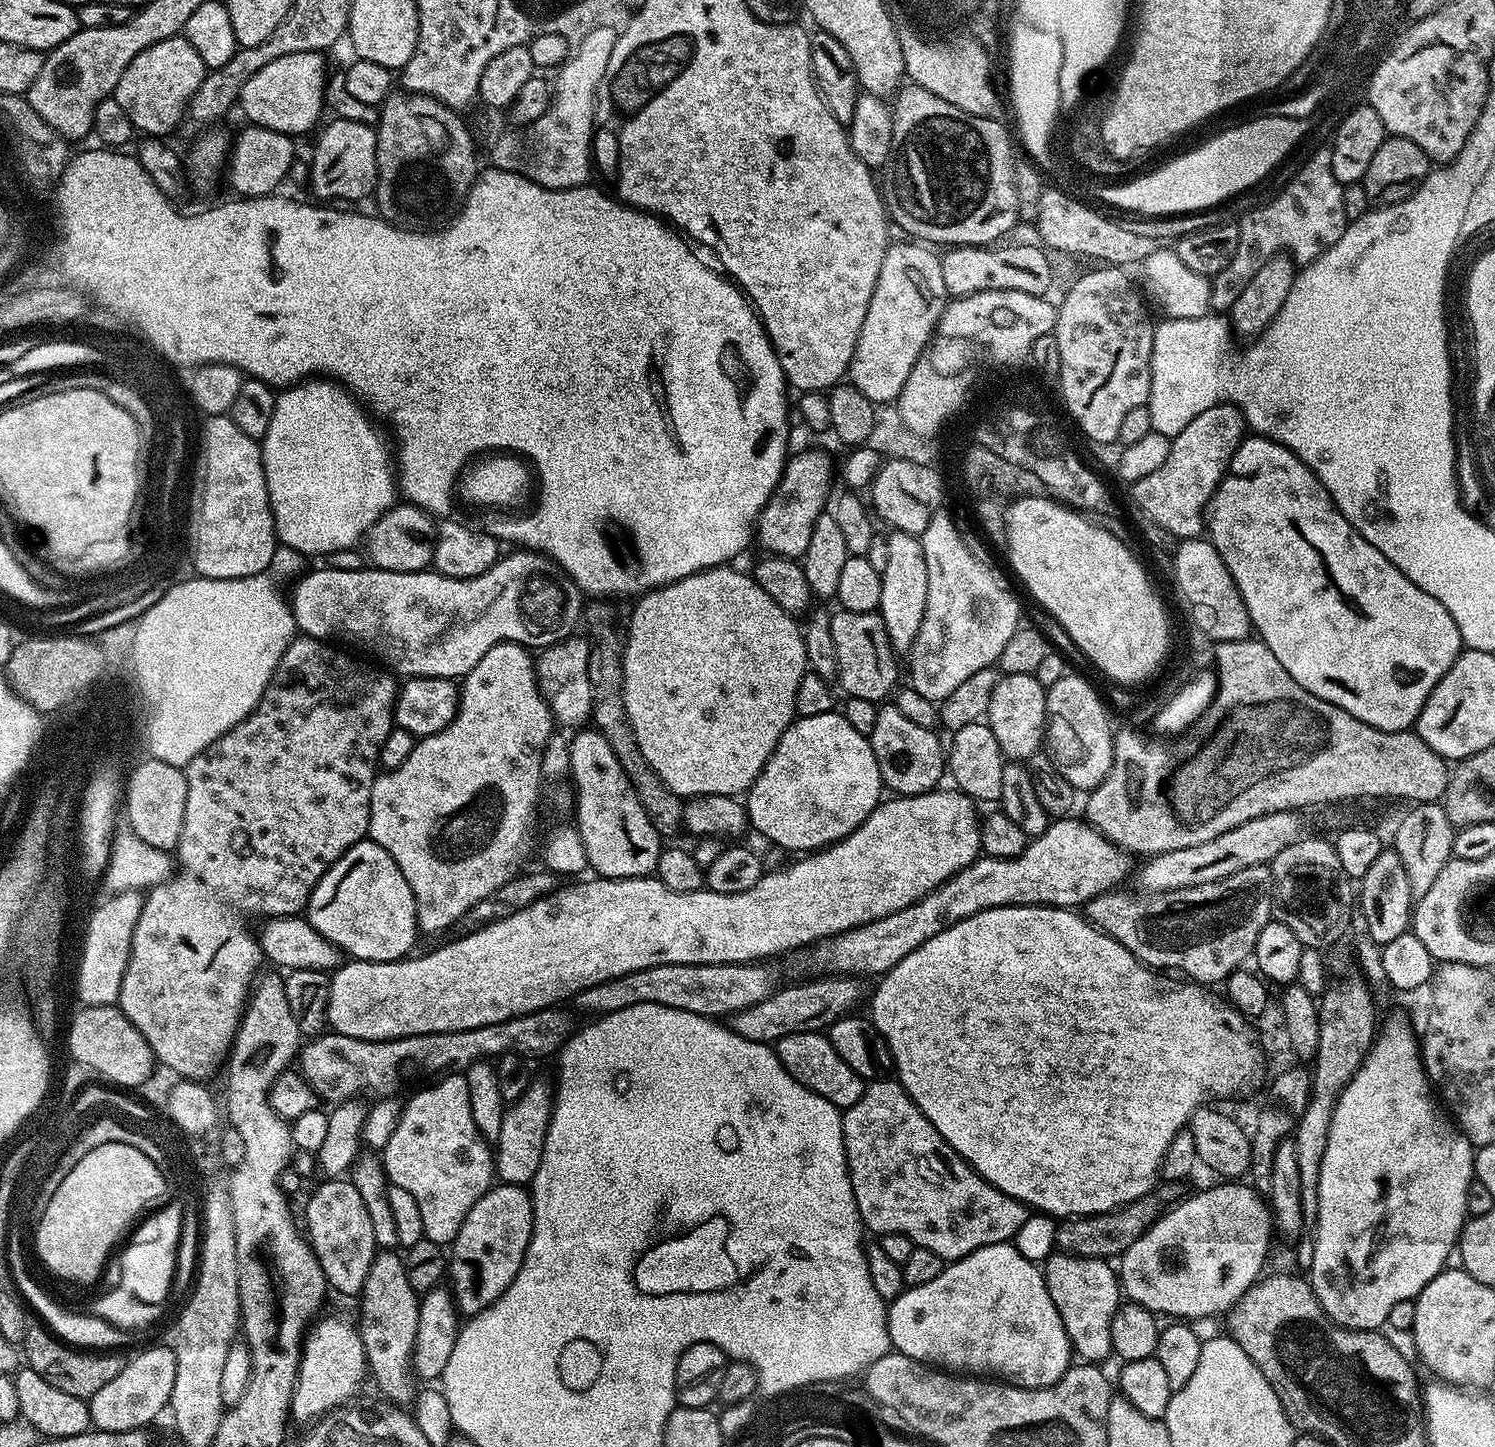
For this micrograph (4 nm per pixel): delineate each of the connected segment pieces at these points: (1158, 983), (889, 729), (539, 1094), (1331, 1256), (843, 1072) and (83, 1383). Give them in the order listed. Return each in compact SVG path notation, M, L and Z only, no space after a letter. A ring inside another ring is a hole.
M1020 904L1019 906L1006 906L1005 908L991 908L982 910L973 916L967 916L965 920L959 920L957 924L949 924L941 930L934 938L930 938L918 950L906 954L898 966L894 966L890 971L879 977L876 993L872 996L872 1013L870 1019L872 1024L882 1034L882 1038L888 1044L888 1049L892 1055L892 1066L895 1079L899 1080L907 1092L908 1097L930 1118L934 1130L946 1138L946 1142L961 1156L970 1167L990 1186L994 1186L1010 1198L1018 1202L1031 1206L1037 1213L1044 1213L1053 1218L1075 1218L1078 1216L1097 1216L1103 1212L1112 1212L1116 1208L1121 1208L1124 1204L1134 1202L1138 1198L1148 1195L1157 1187L1160 1176L1160 1163L1166 1154L1166 1146L1170 1146L1170 1141L1174 1134L1185 1131L1188 1119L1194 1115L1197 1108L1203 1108L1209 1102L1219 1102L1221 1100L1231 1100L1245 1095L1249 1085L1257 1081L1257 1076L1266 1076L1266 1070L1260 1066L1260 1055L1256 1049L1256 1040L1253 1039L1252 1032L1245 1027L1244 1021L1247 1019L1232 1004L1229 1004L1223 995L1215 996L1211 987L1195 982L1185 982L1183 979L1171 980L1171 975L1161 974L1144 964L1122 942L1114 942L1100 928L1089 924L1087 919L1079 911L1070 908L1046 908L1043 904Z
M888 702L878 707L878 722L874 722L874 730L871 734L872 749L874 758L878 758L878 770L885 789L896 796L921 796L924 792L933 791L940 779L946 776L946 748L936 737L937 733L926 726L917 726L915 722L910 722L902 710L896 708L895 703Z
M536 1078L528 1085L522 1098L511 1101L505 1107L502 1131L494 1142L494 1176L499 1183L531 1185L534 1174L538 1174L538 1166L542 1163L542 1146L546 1130L550 1126L553 1099L553 1085Z
M1396 1012L1388 1021L1381 1023L1379 1025L1378 1031L1376 1033L1375 1040L1372 1041L1372 1048L1368 1051L1368 1055L1364 1057L1364 1060L1360 1064L1360 1069L1357 1070L1355 1074L1352 1075L1351 1082L1344 1087L1340 1092L1340 1097L1336 1103L1336 1109L1332 1115L1332 1121L1330 1122L1330 1138L1326 1142L1326 1154L1322 1158L1322 1174L1320 1175L1320 1181L1318 1182L1318 1214L1316 1215L1316 1222L1314 1225L1314 1231L1316 1231L1316 1236L1312 1240L1312 1266L1310 1269L1310 1283L1314 1294L1318 1298L1318 1302L1322 1306L1322 1310L1327 1316L1333 1320L1339 1328L1353 1328L1354 1330L1362 1330L1363 1332L1374 1332L1383 1329L1388 1323L1388 1315L1390 1314L1390 1306L1394 1306L1394 1302L1406 1302L1407 1300L1415 1300L1419 1296L1421 1290L1425 1288L1428 1283L1431 1282L1440 1272L1445 1271L1445 1264L1447 1262L1447 1255L1450 1250L1457 1247L1458 1241L1460 1239L1460 1231L1464 1228L1464 1222L1468 1216L1468 1211L1466 1210L1466 1190L1470 1186L1470 1182L1474 1178L1474 1162L1476 1161L1474 1155L1474 1149L1472 1143L1467 1140L1463 1132L1460 1131L1459 1127L1449 1117L1446 1115L1445 1109L1441 1107L1438 1103L1437 1097L1431 1096L1428 1093L1428 1088L1430 1089L1430 1081L1428 1078L1428 1073L1424 1070L1424 1061L1422 1059L1422 1044L1418 1039L1418 1032L1408 1025L1408 1020L1403 1016L1402 1013Z
M823 1031L786 1034L786 1038L776 1041L774 1051L784 1069L799 1084L814 1090L814 1094L822 1094L822 1098L826 1098L826 1102L834 1102L836 1108L849 1108L858 1102L858 1098L862 1098L866 1081L854 1074L854 1070L850 1070L842 1058L838 1058L838 1050L834 1050Z
M29 1327L22 1345L22 1356L26 1359L27 1367L46 1378L50 1386L62 1390L65 1394L74 1394L74 1398L82 1398L89 1401L102 1386L107 1386L116 1375L126 1366L128 1356L120 1353L120 1350L81 1350L75 1346L69 1346L57 1338L47 1327Z

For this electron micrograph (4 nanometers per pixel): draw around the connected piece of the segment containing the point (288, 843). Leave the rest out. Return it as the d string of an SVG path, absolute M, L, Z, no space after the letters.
M297 635L290 642L290 646L282 654L278 662L272 681L266 686L258 706L238 726L231 728L226 735L218 738L209 748L202 750L183 769L186 778L186 810L182 821L180 843L177 845L174 856L178 861L178 871L171 880L159 884L144 896L142 914L138 914L138 924L134 926L132 945L128 955L126 974L122 978L122 990L118 1007L121 1012L130 1018L132 1025L140 1031L142 1038L150 1046L153 1057L160 1060L176 1076L204 1082L207 1076L216 1072L216 1067L225 1063L229 1055L232 1041L240 1029L240 1020L244 1017L244 1008L248 1004L248 997L253 983L261 971L262 953L260 941L248 929L247 916L271 918L274 916L299 916L308 907L308 899L318 886L318 878L326 874L326 870L350 846L368 836L370 826L370 790L374 786L378 775L378 761L382 742L392 733L394 727L394 713L396 711L396 693L398 680L393 673L383 667L371 668L368 664L359 664L351 660L344 652L332 648L331 643L316 640L313 636Z

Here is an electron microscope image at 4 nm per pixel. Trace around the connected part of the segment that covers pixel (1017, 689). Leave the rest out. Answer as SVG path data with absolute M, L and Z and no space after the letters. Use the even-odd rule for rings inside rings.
M1033 674L1001 675L994 686L994 694L990 694L990 706L986 722L998 738L998 746L1009 761L1026 762L1035 752L1041 751L1046 740L1045 688L1037 682Z

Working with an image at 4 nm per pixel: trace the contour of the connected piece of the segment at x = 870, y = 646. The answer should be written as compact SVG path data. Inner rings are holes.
M833 611L830 630L834 630L834 650L838 654L836 667L838 684L845 688L845 693L854 698L866 698L877 702L887 701L897 687L898 656L892 650L892 643L886 634L886 626L882 622L879 611Z

